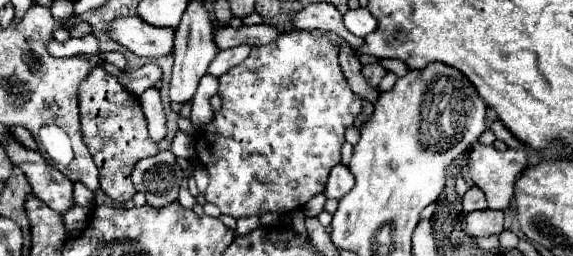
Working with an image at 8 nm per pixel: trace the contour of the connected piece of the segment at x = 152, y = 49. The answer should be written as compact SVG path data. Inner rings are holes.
M115 16L111 22L107 22L105 30L113 42L125 46L137 56L161 58L171 54L173 50L175 32L153 28L151 24L145 24L139 16Z

